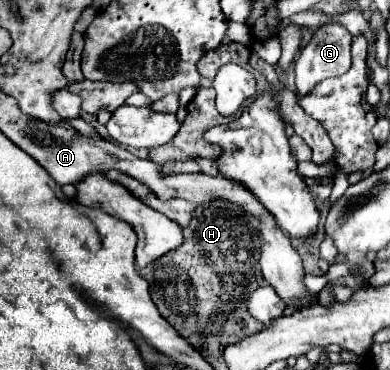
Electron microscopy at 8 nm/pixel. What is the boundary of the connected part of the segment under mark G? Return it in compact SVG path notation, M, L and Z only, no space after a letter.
M325 24L321 26L309 44L301 50L301 56L295 62L295 82L297 82L297 98L305 96L317 82L331 78L331 76L341 76L345 70L351 66L351 34L347 32L345 26L341 24Z

